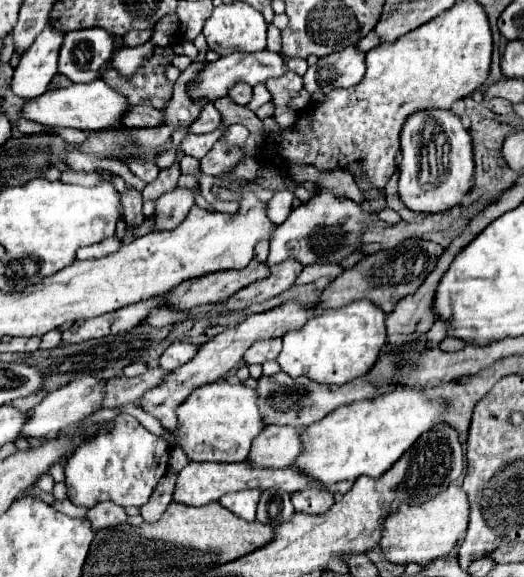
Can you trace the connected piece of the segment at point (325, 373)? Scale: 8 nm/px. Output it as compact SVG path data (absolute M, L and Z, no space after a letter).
M369 300L351 302L337 310L325 310L321 316L311 318L301 330L285 334L277 362L291 378L307 376L321 384L345 384L357 376L365 376L373 368L381 346L385 346L385 338L385 312Z

